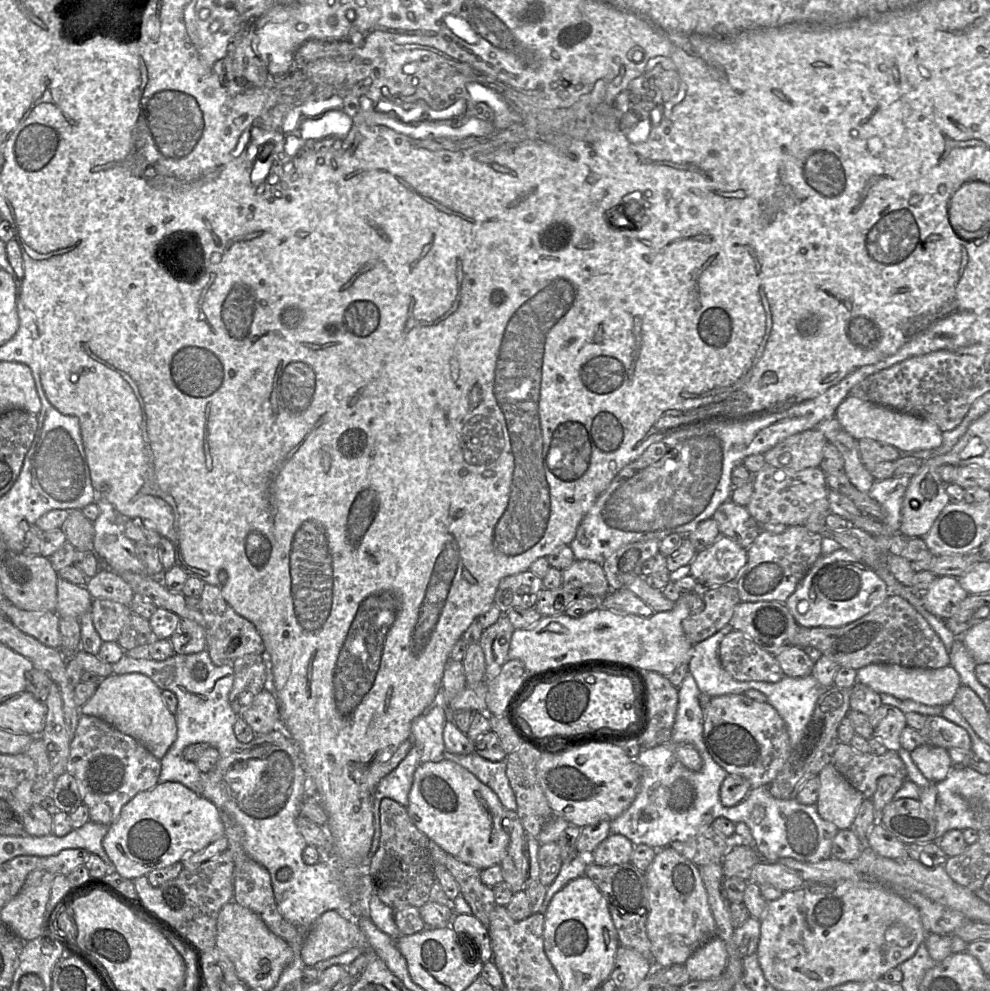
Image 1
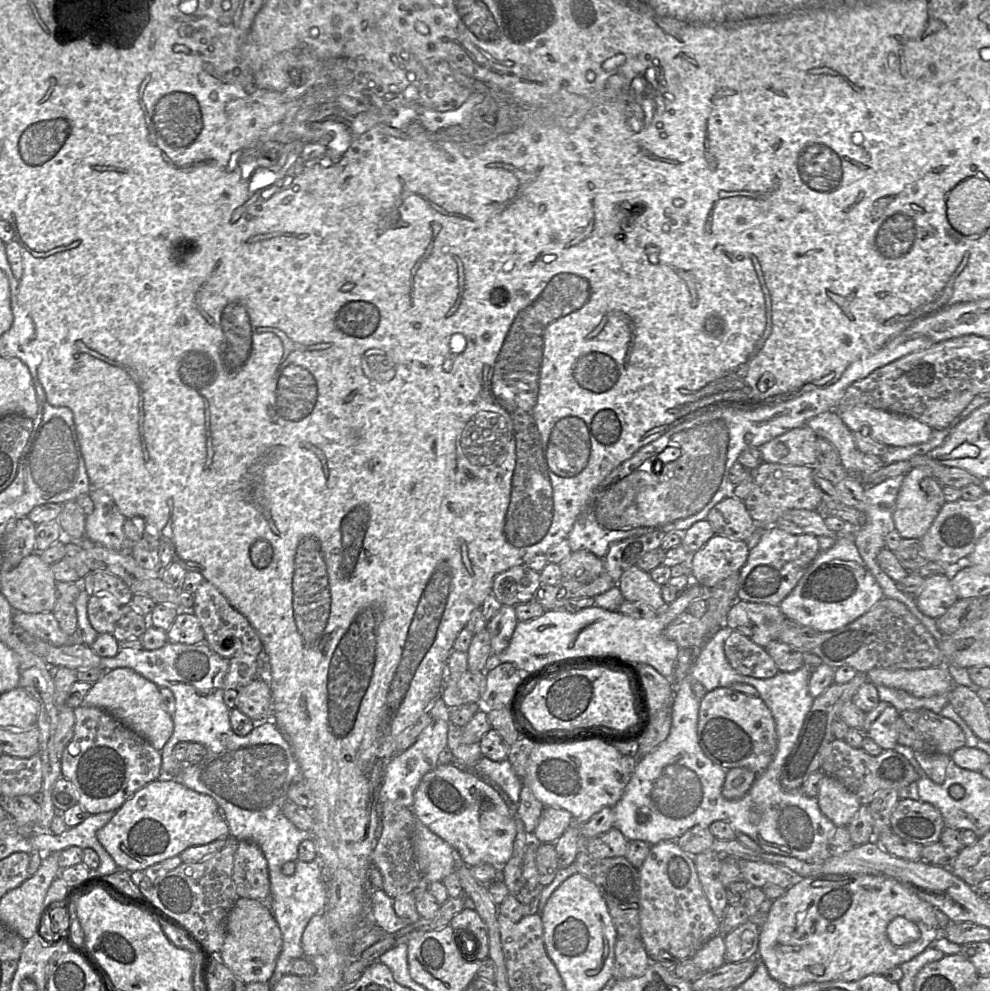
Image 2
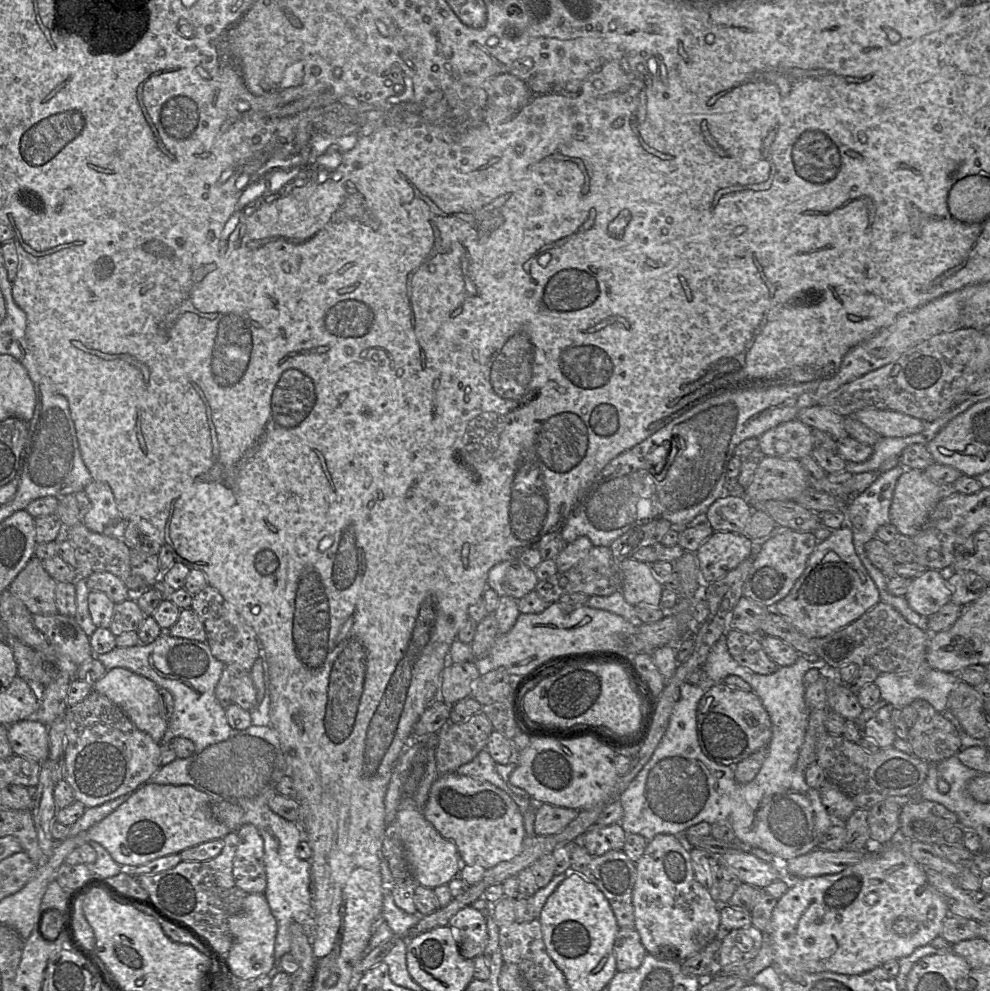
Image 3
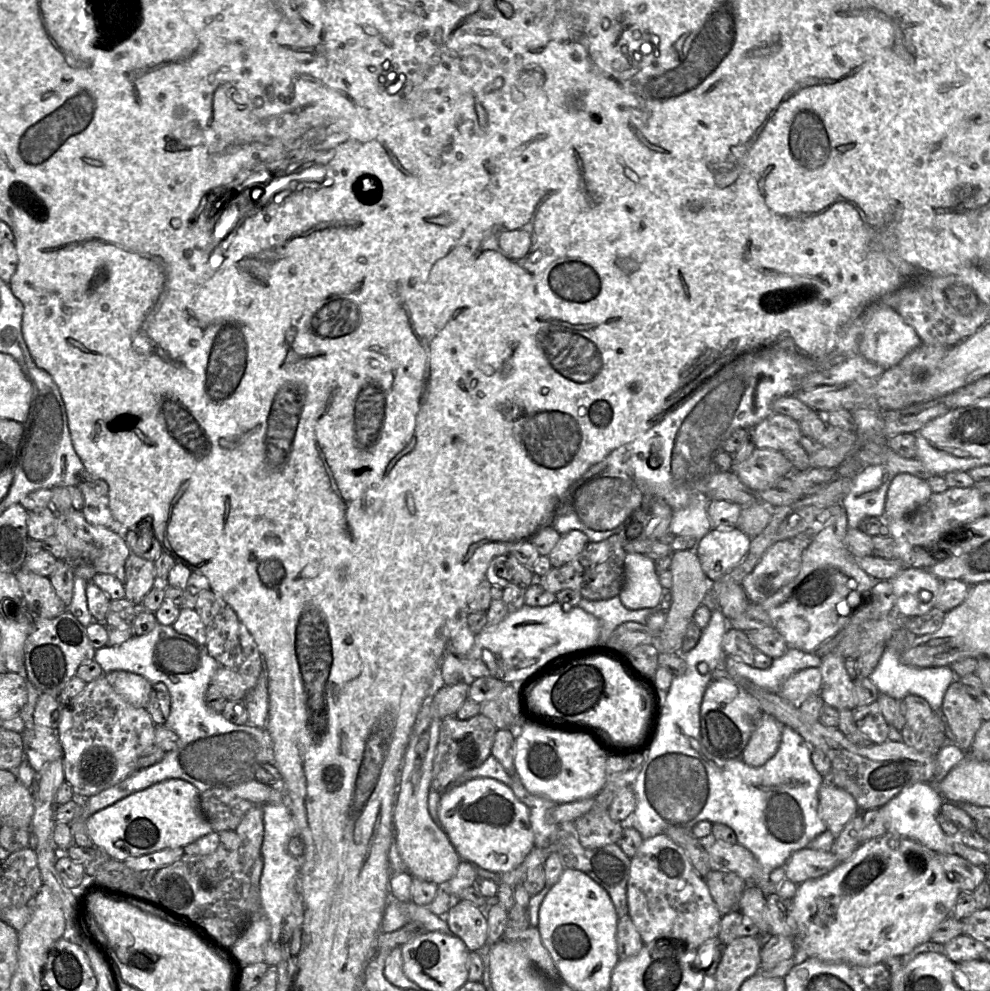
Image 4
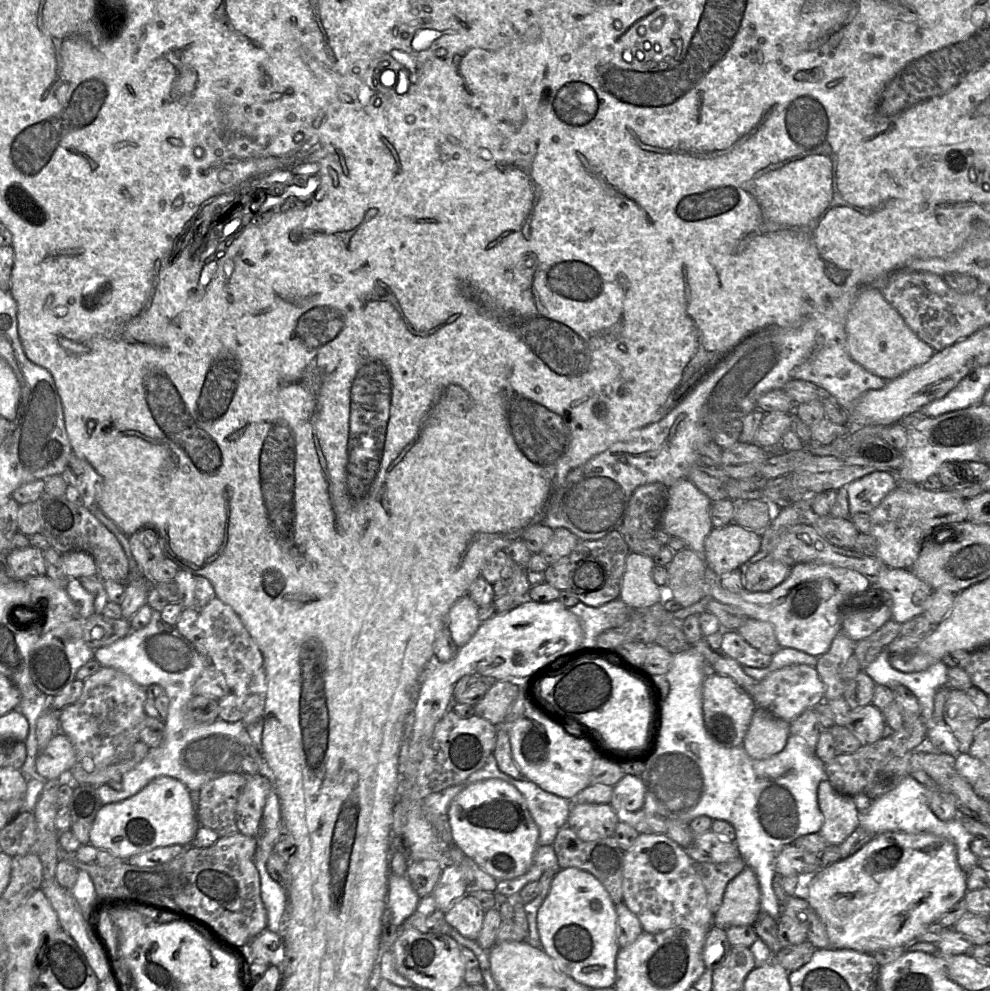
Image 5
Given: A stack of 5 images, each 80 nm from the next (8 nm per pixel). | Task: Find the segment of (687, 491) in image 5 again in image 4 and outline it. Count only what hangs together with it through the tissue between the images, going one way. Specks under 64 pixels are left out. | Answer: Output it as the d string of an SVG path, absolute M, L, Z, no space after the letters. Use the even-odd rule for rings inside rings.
M697 497L686 507L672 511L669 531L675 536L690 536L700 541L713 529L707 506L707 497Z

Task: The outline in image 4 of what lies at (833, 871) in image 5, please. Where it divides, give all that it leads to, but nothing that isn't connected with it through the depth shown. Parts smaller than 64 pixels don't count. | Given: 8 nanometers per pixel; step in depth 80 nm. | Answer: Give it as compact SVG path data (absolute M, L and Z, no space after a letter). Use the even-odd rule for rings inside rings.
M886 833L882 836L862 842L847 860L840 862L832 871L816 879L809 879L798 885L795 896L791 899L790 915L796 922L796 933L793 936L795 964L800 964L807 958L818 958L830 963L848 963L856 966L870 966L883 963L892 956L902 957L916 946L930 941L935 928L951 915L957 897L961 890L949 879L936 852L899 834Z

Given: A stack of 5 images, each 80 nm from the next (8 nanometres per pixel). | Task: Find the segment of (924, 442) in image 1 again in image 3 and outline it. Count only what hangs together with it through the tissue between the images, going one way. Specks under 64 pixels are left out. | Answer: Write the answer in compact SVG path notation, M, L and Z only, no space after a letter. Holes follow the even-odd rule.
M862 409L849 417L863 423L880 437L906 437L920 433L926 426L920 419L894 410Z

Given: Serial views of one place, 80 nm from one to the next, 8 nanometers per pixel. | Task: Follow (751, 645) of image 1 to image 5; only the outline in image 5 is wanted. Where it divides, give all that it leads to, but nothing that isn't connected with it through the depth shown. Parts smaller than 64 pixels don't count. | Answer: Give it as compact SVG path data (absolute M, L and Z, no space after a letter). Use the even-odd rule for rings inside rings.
M723 630L719 637L719 649L742 667L766 668L772 656L751 646L737 631Z

